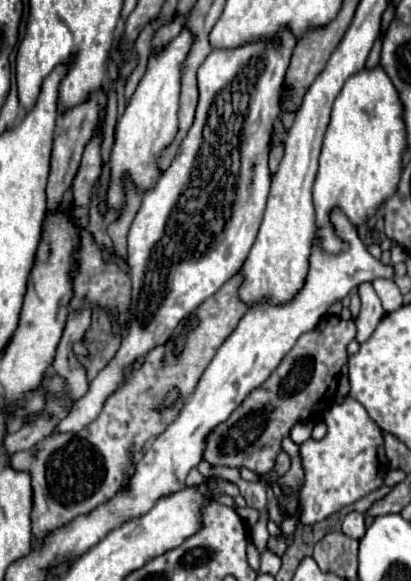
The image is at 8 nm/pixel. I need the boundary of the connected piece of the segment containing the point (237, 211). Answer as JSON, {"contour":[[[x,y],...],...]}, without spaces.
{"contour":[[[284,30],[278,40],[254,42],[234,50],[212,50],[198,68],[200,100],[194,124],[186,132],[170,168],[142,198],[142,206],[128,232],[128,266],[132,278],[130,332],[122,340],[114,360],[90,382],[86,396],[72,406],[70,414],[56,426],[56,432],[78,432],[88,426],[100,414],[104,400],[120,386],[126,368],[146,356],[154,346],[164,344],[180,320],[192,314],[242,268],[266,208],[270,190],[268,142],[272,124],[280,114],[280,90],[294,46],[296,38]]]}

